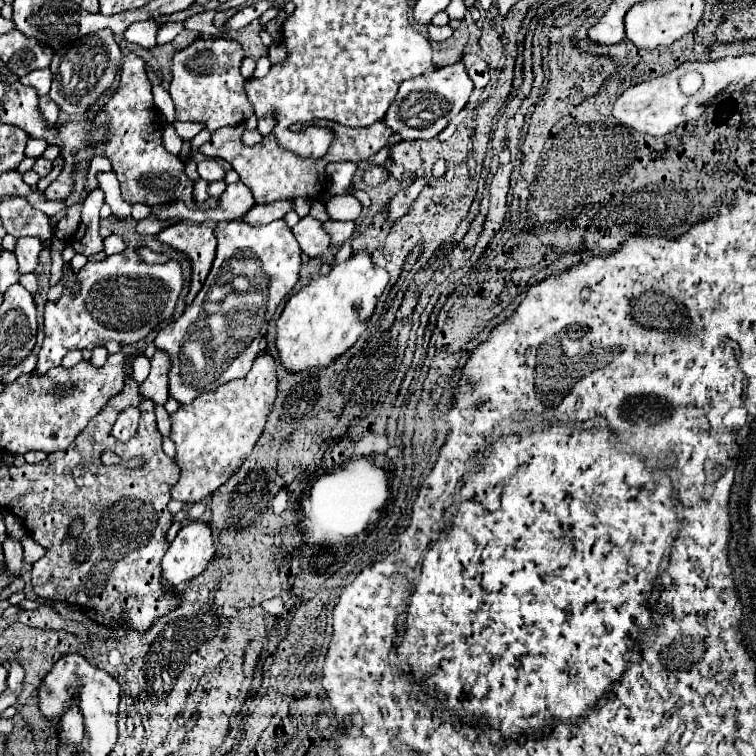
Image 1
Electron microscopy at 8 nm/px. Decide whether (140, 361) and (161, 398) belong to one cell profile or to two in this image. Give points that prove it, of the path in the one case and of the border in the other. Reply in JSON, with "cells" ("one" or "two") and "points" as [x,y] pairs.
{"cells":"two","points":[[141,385],[148,378],[150,372],[150,359]]}

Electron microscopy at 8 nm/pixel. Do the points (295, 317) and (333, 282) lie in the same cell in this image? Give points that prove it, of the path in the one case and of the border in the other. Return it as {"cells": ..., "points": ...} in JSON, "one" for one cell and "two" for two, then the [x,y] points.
{"cells":"one","points":[[316,303]]}

